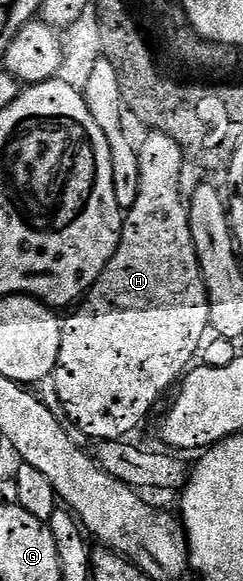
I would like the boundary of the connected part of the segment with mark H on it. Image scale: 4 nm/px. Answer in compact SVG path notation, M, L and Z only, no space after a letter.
M150 132L147 133L147 135L147 138L144 139L142 143L139 141L136 146L138 151L138 163L140 164L140 172L142 173L140 176L140 192L136 196L136 204L132 204L132 208L125 211L120 244L112 256L112 260L104 268L104 272L100 277L96 279L94 286L90 289L89 294L85 295L81 305L73 311L75 314L72 315L70 319L67 317L65 321L63 321L62 335L60 336L60 356L56 360L56 368L52 375L54 390L58 393L59 404L62 405L63 411L61 410L61 413L65 415L67 419L70 417L71 420L78 425L79 431L77 430L77 433L79 435L81 435L80 433L87 434L88 437L94 438L93 440L122 440L130 436L130 433L149 416L150 409L161 400L162 393L164 393L170 385L173 387L175 383L187 373L188 367L195 361L196 355L201 351L204 345L204 339L210 330L206 285L204 284L202 273L200 272L196 248L192 244L188 206L184 201L181 188L178 187L178 177L182 174L184 155L182 149L176 144L176 140L172 140L172 136L159 134L157 132Z

